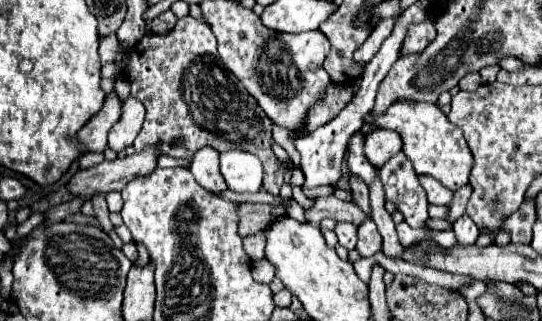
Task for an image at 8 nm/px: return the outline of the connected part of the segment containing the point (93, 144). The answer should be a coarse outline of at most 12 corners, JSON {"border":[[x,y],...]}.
{"border":[[116,93],[78,131],[88,153],[106,149],[106,135],[120,119],[122,103]]}

